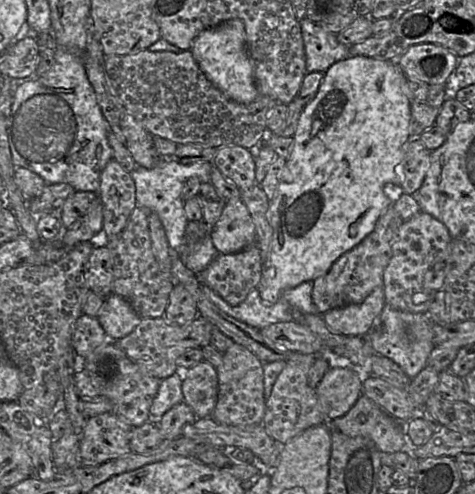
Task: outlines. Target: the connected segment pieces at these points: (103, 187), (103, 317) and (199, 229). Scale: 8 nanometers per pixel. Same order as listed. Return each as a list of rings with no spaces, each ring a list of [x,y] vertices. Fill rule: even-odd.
[[[114,158],[100,175],[99,200],[103,207],[104,242],[119,234],[128,223],[136,208],[136,188],[131,173],[126,171]]]
[[[112,293],[105,298],[104,305],[97,319],[104,328],[108,339],[118,341],[129,335],[142,318],[126,299]]]
[[[203,220],[188,221],[186,243],[180,252],[187,268],[198,274],[203,271],[219,254],[211,237],[212,227]]]

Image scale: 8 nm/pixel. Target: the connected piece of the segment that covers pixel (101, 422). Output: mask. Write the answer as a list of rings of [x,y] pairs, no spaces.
[[[113,412],[87,418],[79,447],[81,466],[97,466],[130,453],[133,428]]]

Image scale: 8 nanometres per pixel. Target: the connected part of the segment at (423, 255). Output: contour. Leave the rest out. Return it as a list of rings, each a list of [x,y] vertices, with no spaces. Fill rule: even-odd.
[[[423,211],[404,221],[398,229],[392,247],[391,259],[384,272],[385,303],[403,312],[427,313],[436,293],[444,282],[452,240],[453,238],[447,227],[441,221]]]

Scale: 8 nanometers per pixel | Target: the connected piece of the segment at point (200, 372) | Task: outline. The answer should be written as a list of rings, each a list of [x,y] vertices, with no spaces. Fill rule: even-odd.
[[[201,361],[184,371],[182,394],[199,419],[211,417],[218,398],[216,368],[209,362]]]

